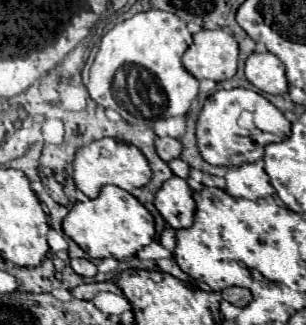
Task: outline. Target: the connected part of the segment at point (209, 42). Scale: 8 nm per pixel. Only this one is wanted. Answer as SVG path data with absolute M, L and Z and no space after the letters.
M202 29L194 35L194 43L186 49L182 65L198 81L224 81L236 75L238 43L222 29Z

